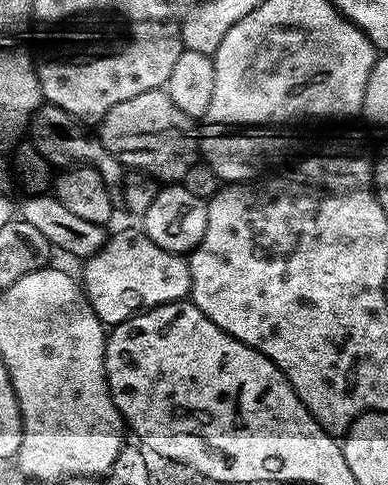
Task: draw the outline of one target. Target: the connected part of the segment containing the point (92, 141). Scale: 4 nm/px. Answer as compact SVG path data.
M44 104L31 117L29 140L37 152L41 152L41 156L51 162L52 167L70 168L76 164L91 166L101 176L101 180L105 180L105 188L109 188L111 199L122 199L125 167L111 155L109 148L105 148L105 144L94 133L86 134L83 130L86 130L84 123L65 112L65 108Z

